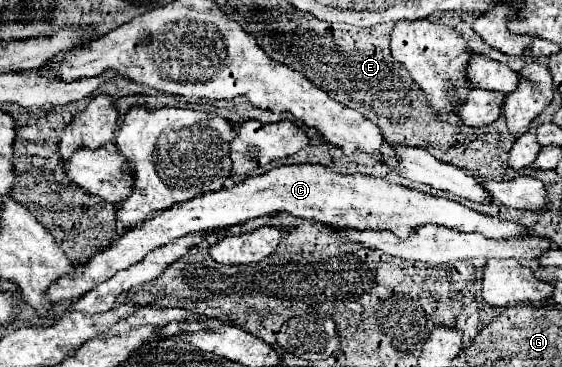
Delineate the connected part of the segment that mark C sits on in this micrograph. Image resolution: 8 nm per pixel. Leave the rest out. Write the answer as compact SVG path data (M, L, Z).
M289 165L289 167L275 167L265 175L245 179L243 183L235 185L233 189L219 189L215 193L199 195L191 201L185 201L181 205L175 205L167 211L155 213L155 217L147 219L143 227L129 229L121 239L117 239L109 249L97 253L87 265L83 265L81 273L75 273L73 277L61 277L61 281L55 281L47 289L47 297L53 303L65 303L75 297L85 295L95 285L111 279L117 271L135 265L141 261L149 251L167 245L183 235L197 233L197 231L209 231L217 229L221 225L239 225L249 219L287 211L295 217L315 219L325 225L337 225L337 227L351 227L351 229L387 229L391 233L397 233L397 237L409 237L409 233L415 231L419 225L443 225L455 231L475 231L485 237L525 237L529 231L523 225L501 221L497 217L487 217L483 213L477 213L461 203L455 203L451 199L433 197L427 193L419 193L415 189L407 189L401 185L395 185L387 179L367 177L367 175L341 175L335 173L323 165Z

